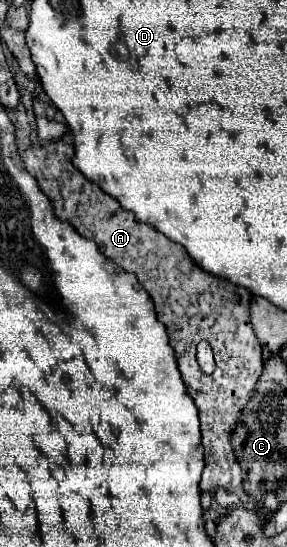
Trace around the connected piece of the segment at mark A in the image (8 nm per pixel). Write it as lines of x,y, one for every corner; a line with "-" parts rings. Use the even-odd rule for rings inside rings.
52,141
44,147
28,147
22,153
26,171
38,181
44,195
52,201
56,217
72,223
82,237
96,241
100,253
112,259
120,269
136,273
142,287
150,293
158,319
168,329
182,379
200,411
206,461
200,489
234,489
242,483
242,469
232,449
232,431
236,429
244,405
252,399
252,393
256,393
256,383
264,369
264,353
248,321
252,293
202,271
188,257
182,245
170,241
150,225
138,223
134,215
124,211
114,197
106,195
96,183
88,181
72,165
72,157
74,147
66,141
-
200,341
208,341
214,349
216,371
212,375
206,375
200,369
194,349
178,351
178,347
196,347

